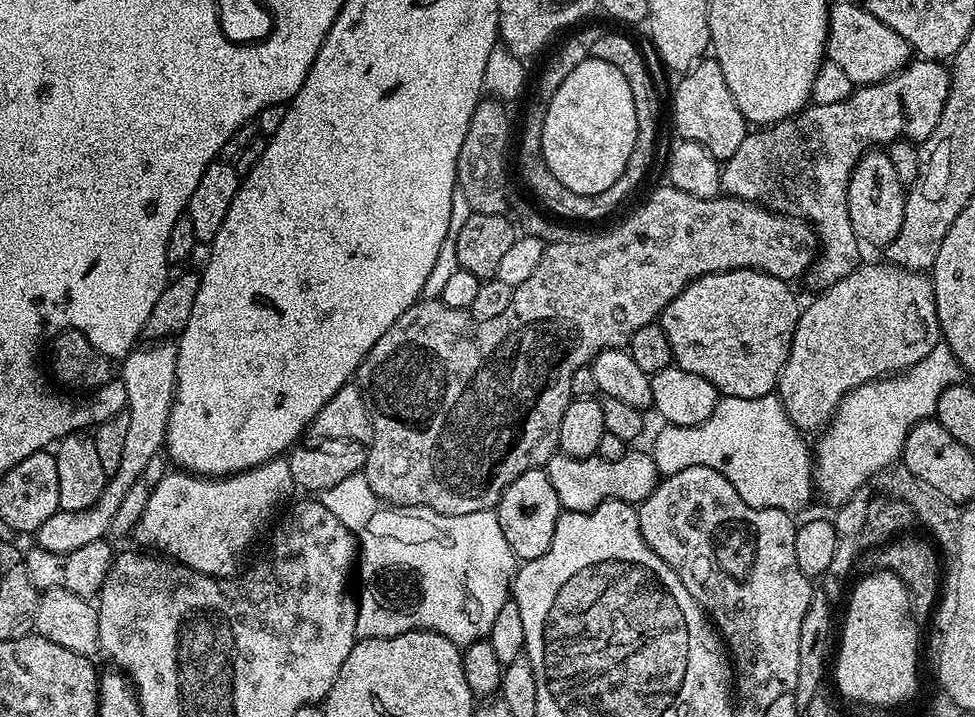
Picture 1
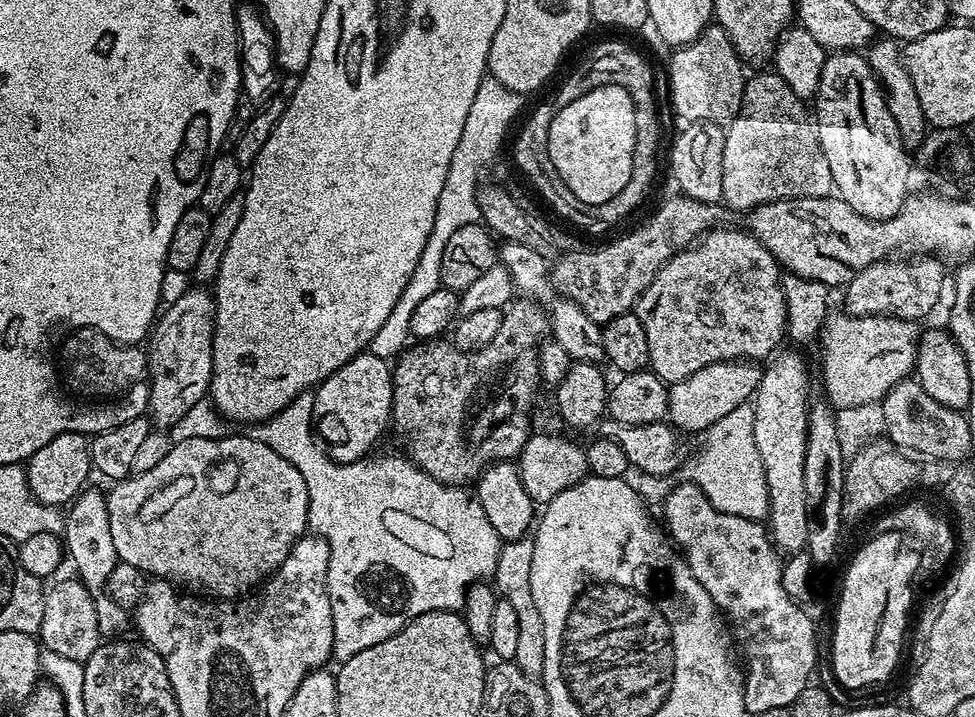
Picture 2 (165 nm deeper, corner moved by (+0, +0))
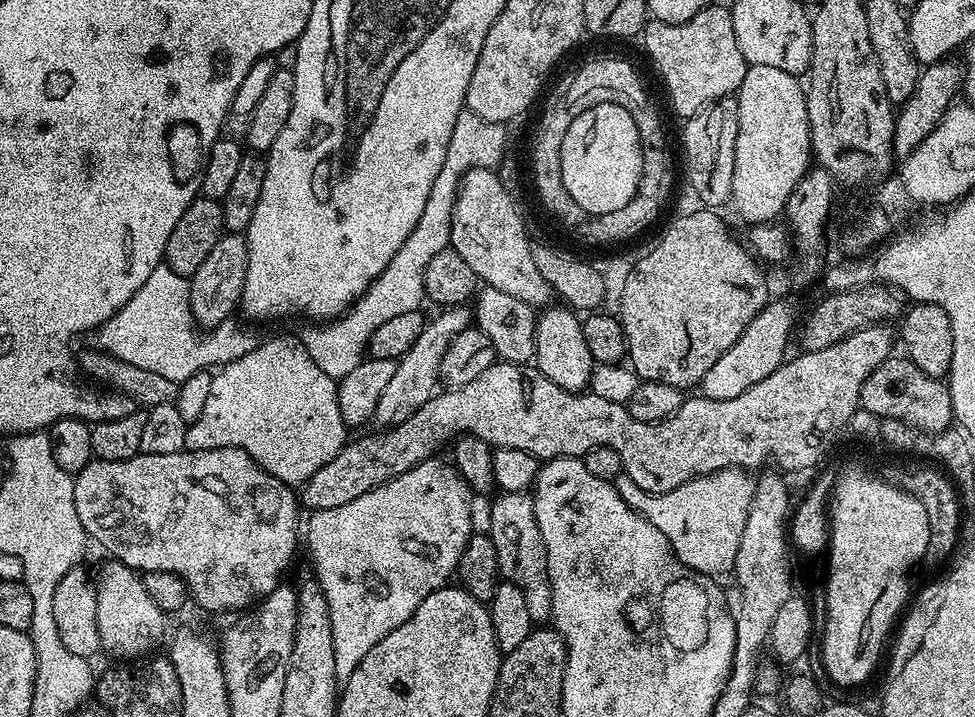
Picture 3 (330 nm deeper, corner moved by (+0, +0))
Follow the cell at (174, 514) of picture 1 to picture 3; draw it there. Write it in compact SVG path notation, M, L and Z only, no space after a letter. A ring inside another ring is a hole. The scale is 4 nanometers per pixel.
M215 448L214 450L206 450L205 452L190 452L182 451L175 452L174 454L150 454L135 456L129 460L119 460L118 462L110 462L109 460L97 460L93 458L89 464L83 468L81 472L75 473L74 476L74 510L78 510L78 518L82 522L85 533L89 537L92 536L101 544L102 547L108 551L107 555L113 560L120 560L128 568L135 568L137 572L143 574L145 572L157 572L158 570L166 570L167 572L173 572L178 574L184 579L184 585L188 588L188 595L191 603L196 603L198 607L205 608L208 612L232 612L235 608L239 610L247 610L257 602L264 599L265 596L270 595L271 592L281 583L280 575L288 568L288 563L292 560L292 555L296 552L296 539L301 539L302 536L302 520L300 524L299 516L302 513L301 505L298 503L298 496L295 491L289 485L284 484L278 478L271 476L266 470L262 470L256 463L254 463L246 453L241 452L239 448Z

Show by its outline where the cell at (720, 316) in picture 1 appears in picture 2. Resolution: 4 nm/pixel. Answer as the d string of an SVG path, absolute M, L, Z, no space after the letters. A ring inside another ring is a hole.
M717 226L712 231L705 232L696 243L691 244L689 248L682 249L674 258L670 258L666 262L666 266L662 266L662 270L658 270L654 282L650 282L650 286L646 286L646 290L640 295L636 303L634 311L646 330L646 342L650 345L650 358L648 359L650 371L669 386L676 384L682 378L690 378L690 374L702 370L702 366L710 366L727 360L760 362L763 356L769 355L768 357L771 357L777 351L775 348L779 346L780 339L785 339L787 308L781 284L782 269L780 265L770 254L770 250L766 250L766 246L762 246L762 242L758 242L752 237L751 231L743 230L744 232L739 232L736 228L724 227Z

